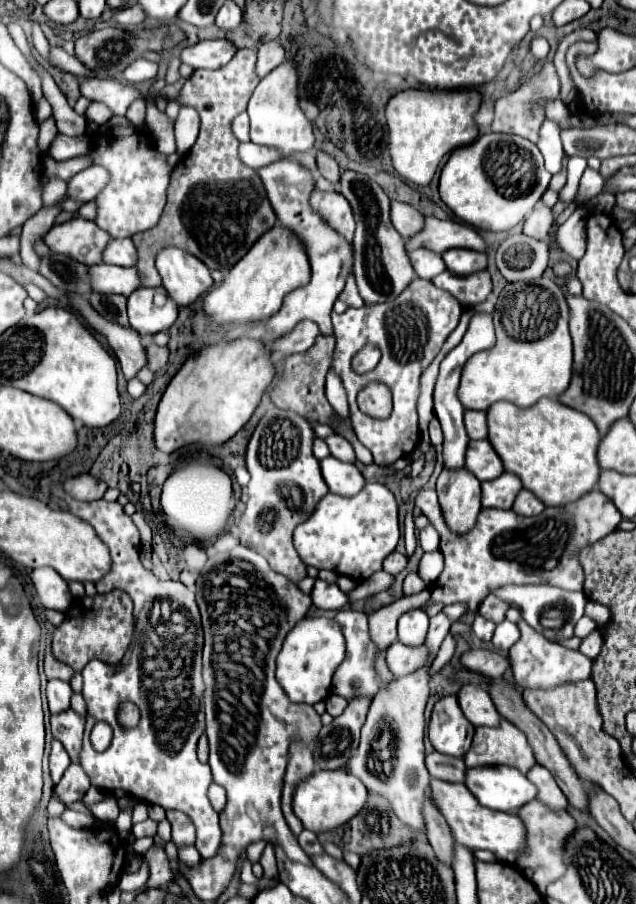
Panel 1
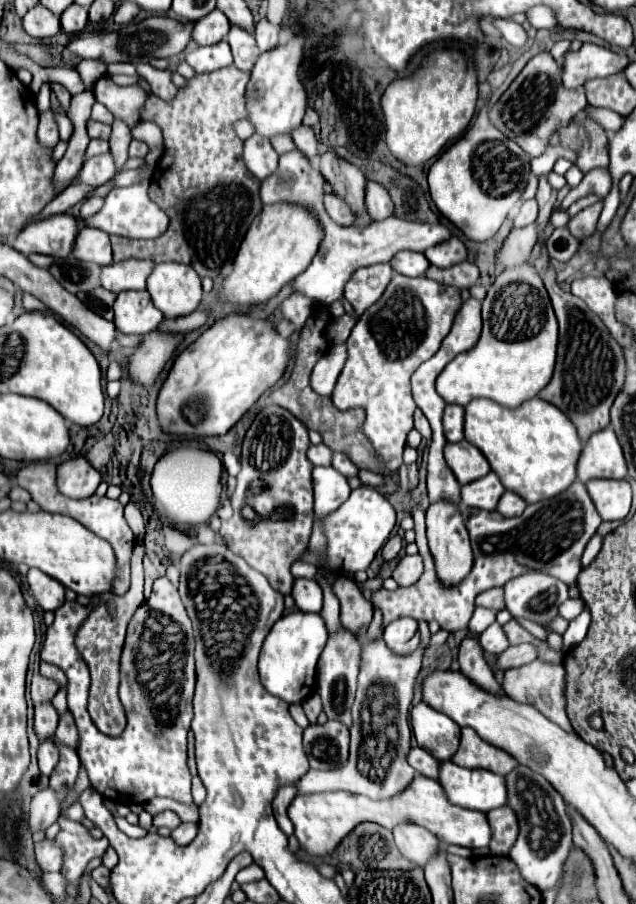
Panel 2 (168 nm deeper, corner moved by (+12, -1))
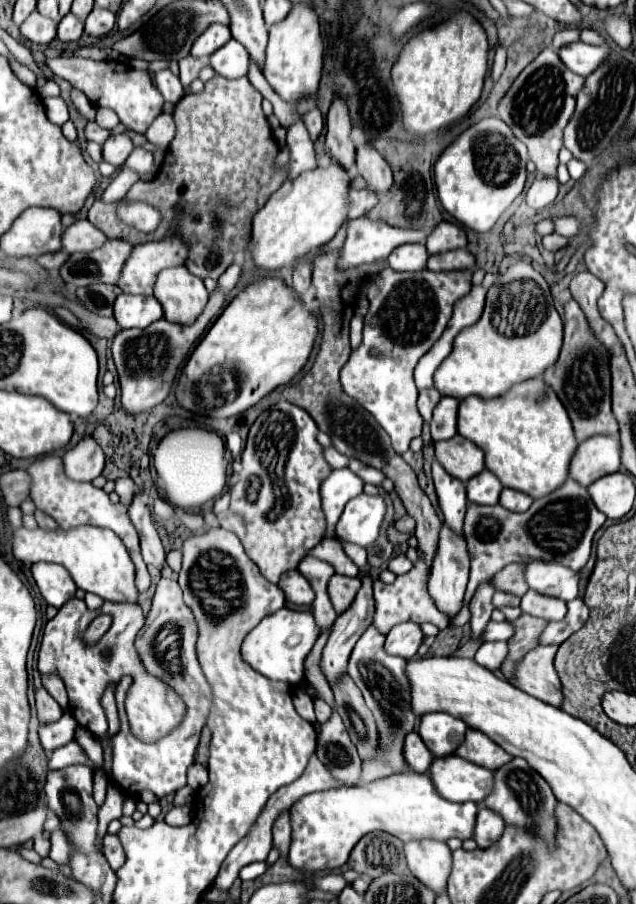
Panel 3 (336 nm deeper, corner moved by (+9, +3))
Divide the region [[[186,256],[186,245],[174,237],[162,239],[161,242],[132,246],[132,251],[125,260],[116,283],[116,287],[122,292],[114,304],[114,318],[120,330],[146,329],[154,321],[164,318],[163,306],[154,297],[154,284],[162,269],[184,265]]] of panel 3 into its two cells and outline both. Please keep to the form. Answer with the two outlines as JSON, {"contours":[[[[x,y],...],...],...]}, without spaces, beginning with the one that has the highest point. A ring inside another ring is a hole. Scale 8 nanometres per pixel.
{"contours":[[[[174,237],[132,246],[116,287],[123,293],[152,295],[162,269],[184,265],[186,256],[186,245]]],[[[121,293],[114,304],[114,318],[120,330],[146,329],[154,321],[164,318],[163,306],[152,295]]]]}

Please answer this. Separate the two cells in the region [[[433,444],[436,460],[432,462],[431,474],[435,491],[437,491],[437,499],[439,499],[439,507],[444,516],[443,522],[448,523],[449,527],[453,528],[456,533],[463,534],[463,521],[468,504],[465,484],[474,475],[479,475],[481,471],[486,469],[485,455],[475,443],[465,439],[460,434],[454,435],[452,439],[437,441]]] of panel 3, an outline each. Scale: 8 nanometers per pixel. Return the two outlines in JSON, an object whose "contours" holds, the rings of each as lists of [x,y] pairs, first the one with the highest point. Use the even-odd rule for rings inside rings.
{"contours":[[[[460,434],[454,435],[452,439],[437,441],[433,444],[436,460],[449,475],[456,477],[464,484],[486,469],[483,451]]],[[[433,460],[431,474],[439,507],[443,512],[444,521],[458,534],[463,534],[463,521],[468,504],[465,484],[456,477],[449,475],[437,460]]]]}

